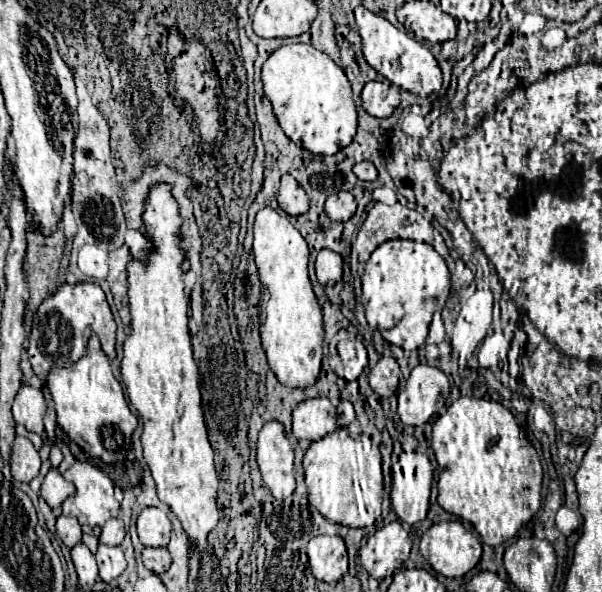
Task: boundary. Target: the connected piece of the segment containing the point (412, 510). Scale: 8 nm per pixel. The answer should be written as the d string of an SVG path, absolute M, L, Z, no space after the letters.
M402 452L398 461L392 465L392 491L390 491L392 509L404 523L414 525L426 519L428 497L430 497L430 487L432 487L432 473L434 473L432 463L428 461L426 455L420 452L414 452L414 455Z

